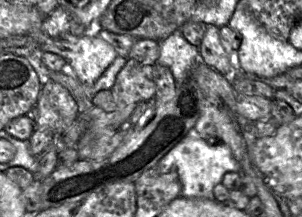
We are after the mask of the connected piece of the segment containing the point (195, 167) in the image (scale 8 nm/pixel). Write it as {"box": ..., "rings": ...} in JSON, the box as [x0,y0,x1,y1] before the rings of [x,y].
{"box":[155,129,240,200],"rings":[[[192,129],[158,161],[155,168],[160,173],[178,173],[182,183],[181,196],[214,200],[214,186],[221,183],[221,178],[226,172],[240,171],[240,163],[234,158],[228,145],[210,144],[197,136]]]}

